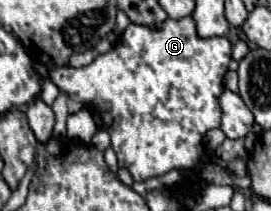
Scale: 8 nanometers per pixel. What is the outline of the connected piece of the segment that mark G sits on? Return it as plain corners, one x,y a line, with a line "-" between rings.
184,17
184,19
166,19
160,27
146,27
146,25
136,25
136,23
130,23
126,29
124,29
124,41
118,43
116,47
112,47
108,53
102,53
98,55
90,65
86,67
80,67
80,69
72,69
72,67
58,67
58,65
52,65
48,67
48,77
50,81
64,93
68,93
68,97
80,105
84,105
86,109
94,111
98,117
100,117
100,125
110,133
112,137
112,149
116,151
118,155
118,165
120,167
126,167
134,181
146,181
150,177
160,177
172,169
178,169
178,171
198,171
202,169
202,165
208,159
208,153
206,153
206,145
204,145
204,135
214,129
214,127
220,127
220,117
222,117
222,109
218,107
218,95
222,95
224,91
224,85
222,85
222,79
228,71
228,63
230,63
230,41
226,37
210,37
210,39
200,39
196,35
196,27
194,27
194,21
192,17

